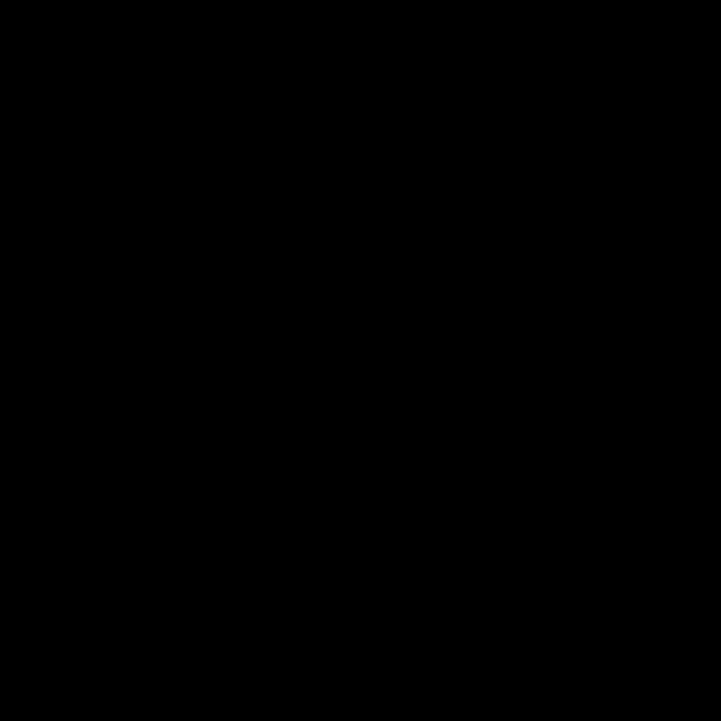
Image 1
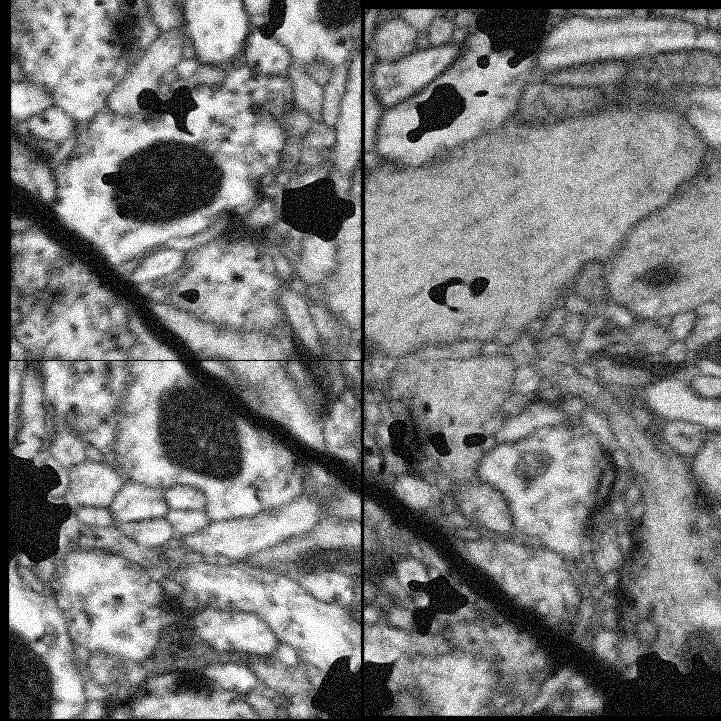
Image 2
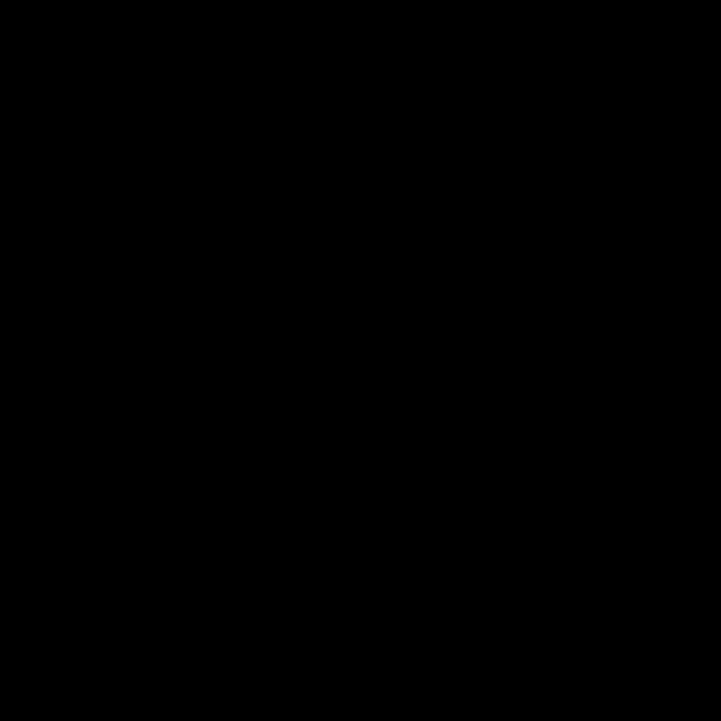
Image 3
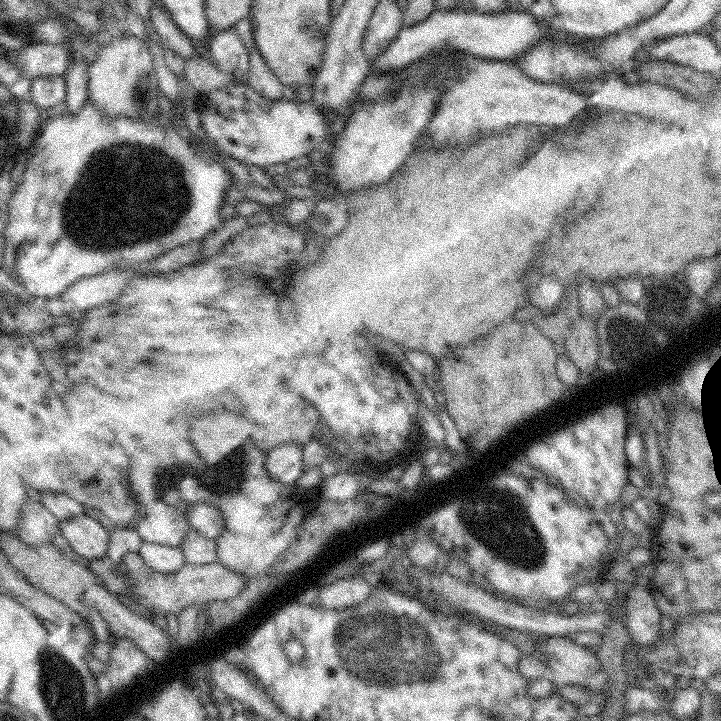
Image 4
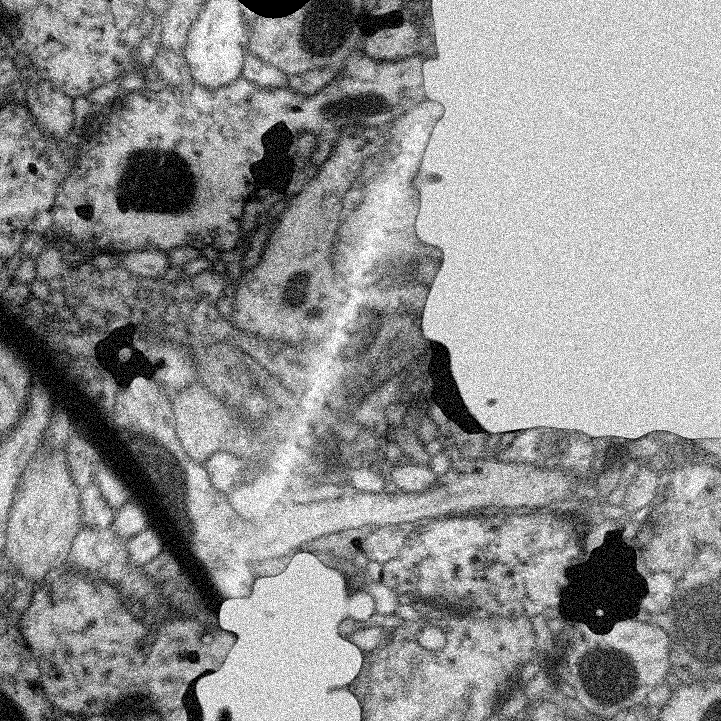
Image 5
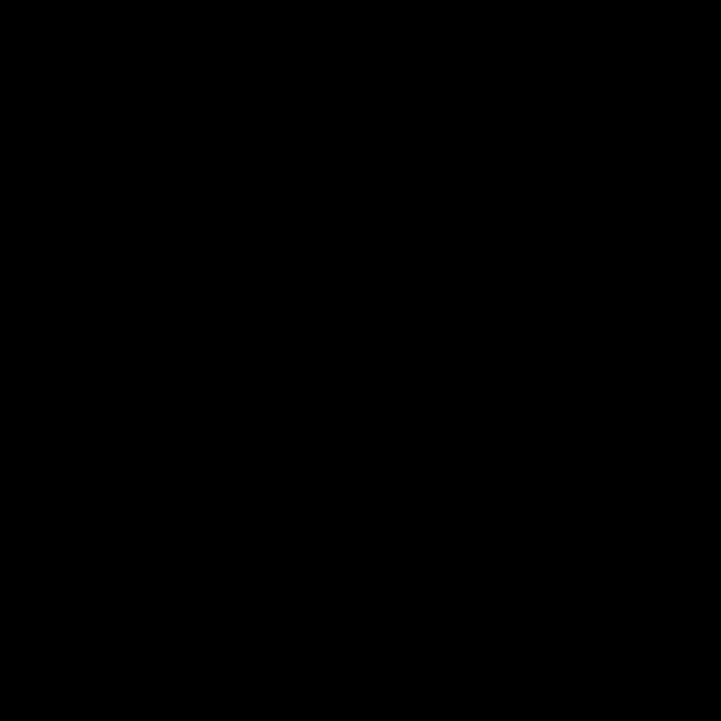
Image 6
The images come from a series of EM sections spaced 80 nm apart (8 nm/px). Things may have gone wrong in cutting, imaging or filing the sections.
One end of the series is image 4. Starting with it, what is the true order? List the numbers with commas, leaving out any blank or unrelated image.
4, 2, 5

